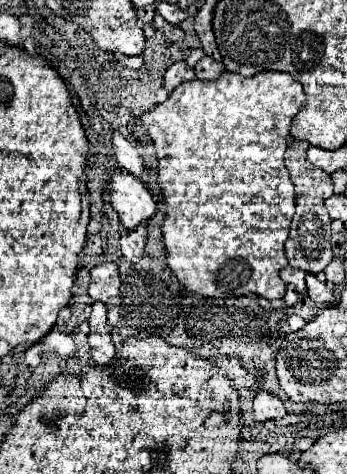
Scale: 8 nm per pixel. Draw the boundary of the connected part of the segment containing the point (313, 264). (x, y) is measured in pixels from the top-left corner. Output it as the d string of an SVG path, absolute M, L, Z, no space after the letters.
M299 206L291 222L291 232L285 242L285 256L289 266L319 274L331 262L331 220L325 206L319 210L307 210L299 218Z

